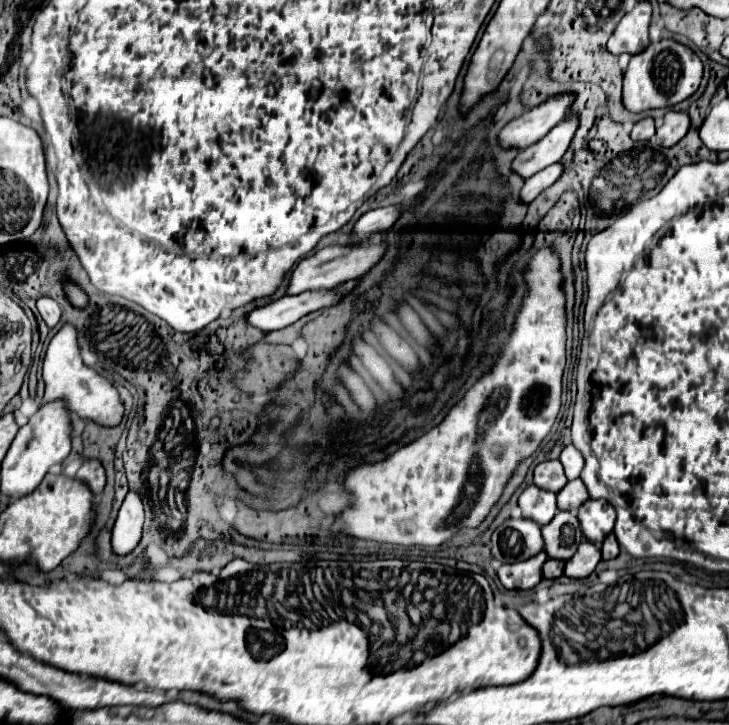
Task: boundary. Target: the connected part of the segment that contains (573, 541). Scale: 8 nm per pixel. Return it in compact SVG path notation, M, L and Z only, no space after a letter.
M558 512L554 520L542 526L544 552L554 560L570 560L580 542L584 542L576 512Z

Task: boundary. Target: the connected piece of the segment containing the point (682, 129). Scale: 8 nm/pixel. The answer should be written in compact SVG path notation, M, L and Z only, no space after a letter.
M668 112L664 116L662 126L656 132L660 146L672 148L674 144L678 144L686 136L688 128L690 128L690 118L686 112Z

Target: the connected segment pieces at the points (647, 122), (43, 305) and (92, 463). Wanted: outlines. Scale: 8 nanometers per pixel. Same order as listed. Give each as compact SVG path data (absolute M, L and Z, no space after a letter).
M644 118L640 122L634 124L630 138L632 140L650 140L654 136L654 120L652 118Z
M46 296L38 300L38 312L40 312L40 316L42 316L42 320L46 322L48 328L54 328L60 320L60 314L62 314L58 302L52 300L52 298L46 298Z
M94 458L82 460L82 466L80 466L76 478L88 482L90 490L92 490L96 496L104 490L104 484L106 484L106 472L104 472L102 464L100 464L98 460L94 460Z

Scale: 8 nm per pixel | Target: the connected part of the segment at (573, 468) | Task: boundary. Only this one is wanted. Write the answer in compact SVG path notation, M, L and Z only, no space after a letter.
M572 444L562 450L560 462L562 462L562 466L564 466L564 472L566 472L566 478L568 478L568 480L578 478L580 472L582 472L582 468L584 468L584 458L582 458L582 454L580 454Z

